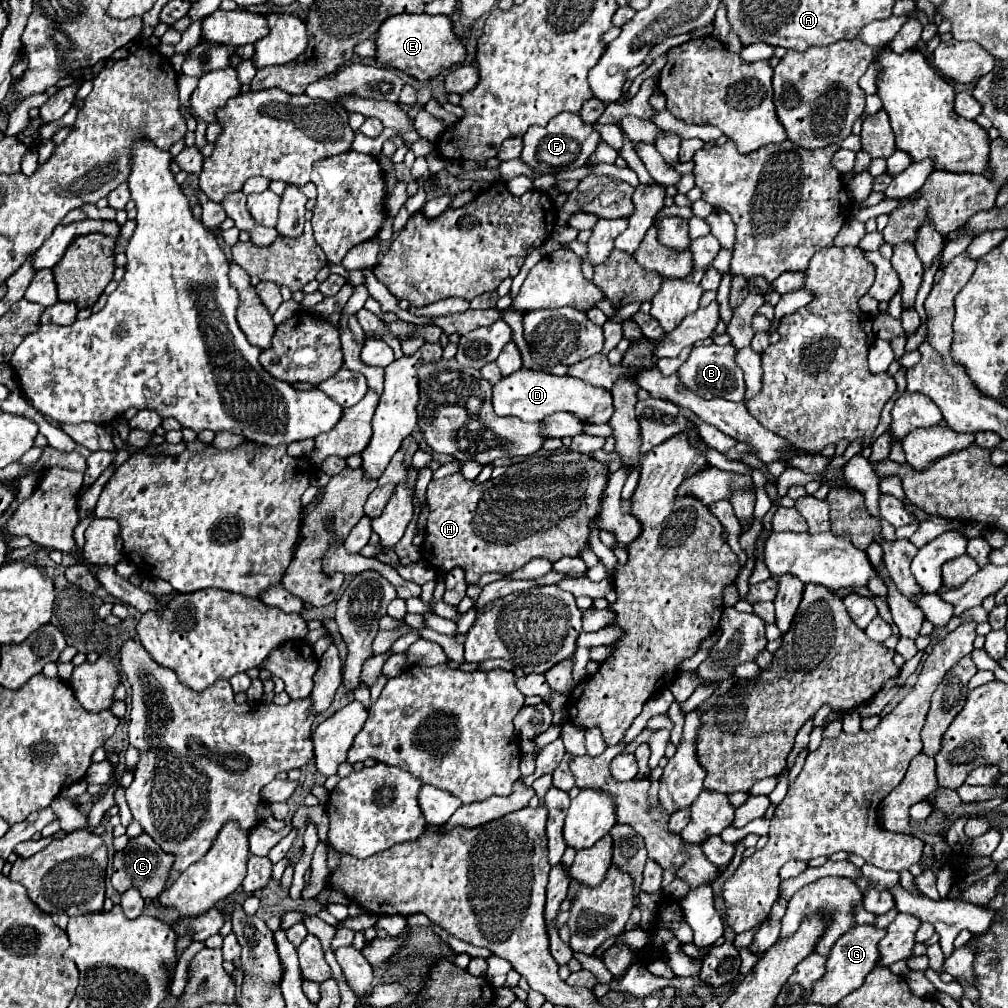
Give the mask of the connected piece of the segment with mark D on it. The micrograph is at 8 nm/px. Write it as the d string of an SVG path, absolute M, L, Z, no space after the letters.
M521 368L515 374L501 378L493 386L493 404L497 416L517 416L525 422L543 420L555 412L565 410L577 414L583 422L605 424L613 414L613 398L609 390L595 388L571 376L555 376L549 372L529 370L529 368Z

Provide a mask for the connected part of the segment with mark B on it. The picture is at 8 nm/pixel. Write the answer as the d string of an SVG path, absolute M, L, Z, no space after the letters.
M695 346L687 362L677 370L679 382L683 382L687 390L693 390L701 398L725 398L731 402L741 402L745 396L745 382L741 368L733 360L735 352L735 346Z

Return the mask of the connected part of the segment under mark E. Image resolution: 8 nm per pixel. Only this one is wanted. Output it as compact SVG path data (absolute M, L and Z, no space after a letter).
M399 14L387 18L377 32L377 60L385 66L399 68L417 80L431 80L441 74L441 70L449 70L459 66L465 60L465 46L461 38L453 32L453 22L449 16L437 14Z

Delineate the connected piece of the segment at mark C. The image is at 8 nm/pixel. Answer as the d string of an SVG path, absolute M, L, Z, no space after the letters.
M139 834L135 838L131 838L125 846L125 850L115 852L113 858L113 874L111 874L111 884L113 888L121 894L129 888L137 888L141 892L143 898L155 898L165 890L165 882L169 878L169 872L173 870L173 862L175 856L163 852L155 840L149 834Z

